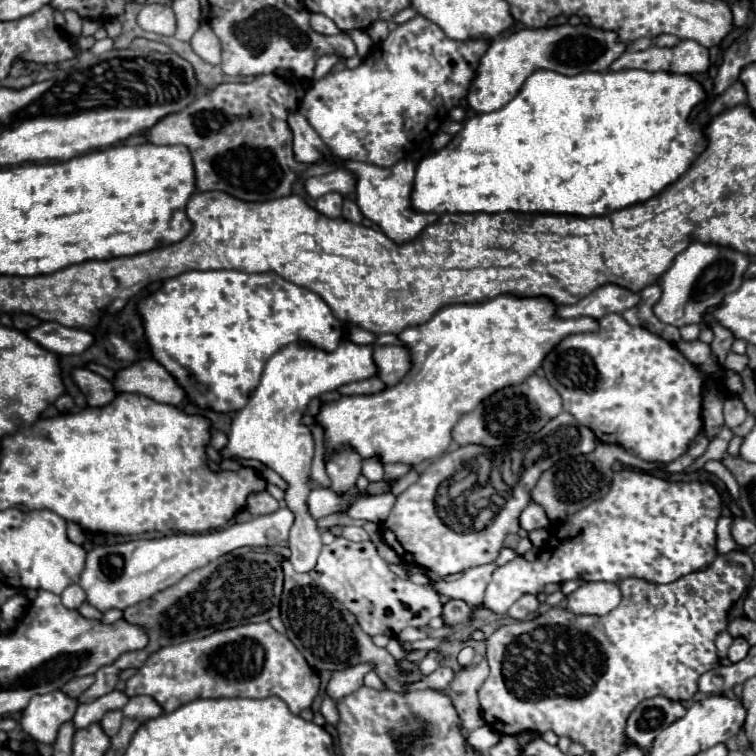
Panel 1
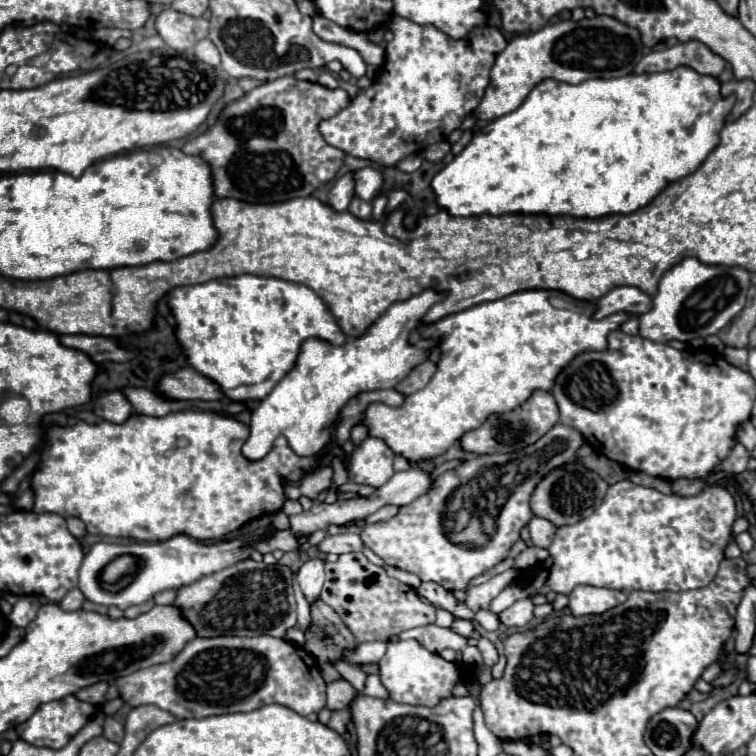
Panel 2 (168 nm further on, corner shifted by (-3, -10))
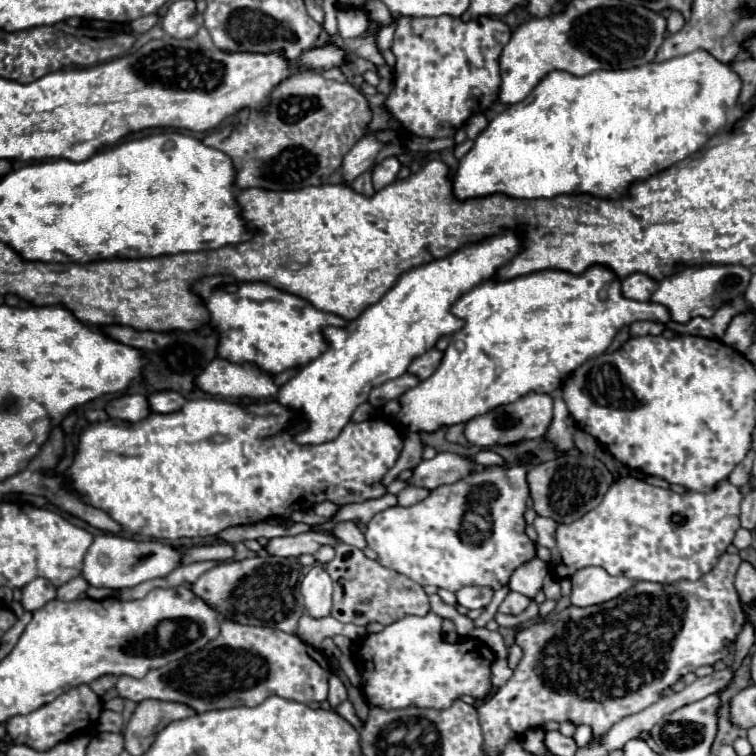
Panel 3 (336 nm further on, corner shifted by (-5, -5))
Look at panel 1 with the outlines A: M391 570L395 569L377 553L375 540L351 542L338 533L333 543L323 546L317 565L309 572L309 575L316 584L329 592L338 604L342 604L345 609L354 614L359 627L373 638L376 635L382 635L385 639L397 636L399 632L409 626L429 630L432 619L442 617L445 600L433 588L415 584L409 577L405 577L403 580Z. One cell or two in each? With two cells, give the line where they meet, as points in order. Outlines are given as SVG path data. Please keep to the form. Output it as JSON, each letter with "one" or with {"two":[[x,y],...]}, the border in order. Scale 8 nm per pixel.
{"A":"one"}

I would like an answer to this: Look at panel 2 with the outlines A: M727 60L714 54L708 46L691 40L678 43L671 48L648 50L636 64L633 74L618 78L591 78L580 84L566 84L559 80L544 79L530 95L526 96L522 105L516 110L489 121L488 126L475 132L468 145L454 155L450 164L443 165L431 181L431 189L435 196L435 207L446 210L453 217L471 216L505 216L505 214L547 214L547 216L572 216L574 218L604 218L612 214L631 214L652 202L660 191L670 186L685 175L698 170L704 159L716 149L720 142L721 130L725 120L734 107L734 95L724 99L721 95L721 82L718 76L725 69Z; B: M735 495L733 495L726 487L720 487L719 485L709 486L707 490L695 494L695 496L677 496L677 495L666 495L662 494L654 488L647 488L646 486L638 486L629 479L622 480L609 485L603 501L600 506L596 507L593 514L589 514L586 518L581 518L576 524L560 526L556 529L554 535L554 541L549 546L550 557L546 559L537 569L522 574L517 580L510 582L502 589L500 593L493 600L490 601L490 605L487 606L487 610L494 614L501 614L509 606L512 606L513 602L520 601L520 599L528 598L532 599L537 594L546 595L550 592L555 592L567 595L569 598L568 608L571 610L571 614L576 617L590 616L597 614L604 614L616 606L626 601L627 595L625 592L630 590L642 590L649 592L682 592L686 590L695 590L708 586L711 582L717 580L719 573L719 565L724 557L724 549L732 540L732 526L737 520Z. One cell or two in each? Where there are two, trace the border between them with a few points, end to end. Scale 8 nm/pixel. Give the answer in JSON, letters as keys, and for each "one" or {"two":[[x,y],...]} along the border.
{"A":{"two":[[633,73],[664,71],[679,65],[686,65],[698,73],[717,77]]},"B":{"two":[[624,592],[620,589],[581,584],[567,595]]}}

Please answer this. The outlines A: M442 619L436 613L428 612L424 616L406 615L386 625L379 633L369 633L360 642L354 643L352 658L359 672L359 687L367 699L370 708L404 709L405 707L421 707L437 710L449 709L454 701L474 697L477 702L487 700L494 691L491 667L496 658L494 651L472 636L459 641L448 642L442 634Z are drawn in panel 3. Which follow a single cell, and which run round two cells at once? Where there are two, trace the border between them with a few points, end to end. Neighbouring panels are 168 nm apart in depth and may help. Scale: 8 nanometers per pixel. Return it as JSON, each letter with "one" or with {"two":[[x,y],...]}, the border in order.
{"A":"one"}

